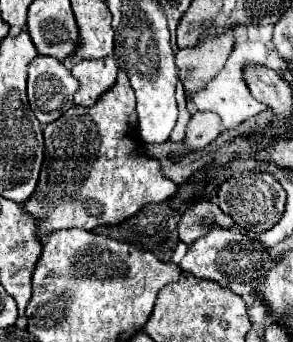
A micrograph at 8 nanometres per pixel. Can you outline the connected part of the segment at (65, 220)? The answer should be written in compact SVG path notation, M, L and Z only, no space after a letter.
M124 71L118 73L118 79L110 91L106 91L94 105L70 107L60 119L44 127L44 163L34 195L22 205L26 213L38 219L40 239L56 229L94 229L106 223L124 221L140 211L146 203L160 203L174 195L176 185L166 179L160 171L160 163L142 155L142 141L138 139L138 121L136 121L136 99L134 89L128 83Z

